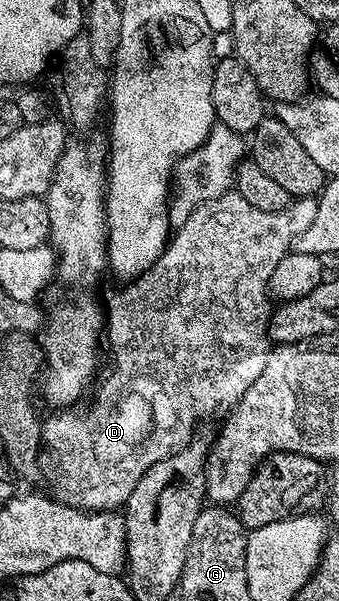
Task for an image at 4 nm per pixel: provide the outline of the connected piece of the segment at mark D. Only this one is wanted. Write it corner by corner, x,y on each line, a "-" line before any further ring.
228,193
213,201
205,201
197,209
193,209
193,213
189,213
184,223
174,228
167,248
163,250
161,257
157,257
155,264
143,275
130,280
124,286
127,287
124,291
119,291
112,297
111,304
106,304
105,307
105,343
106,346
107,343
111,346
111,364
102,368
94,384
93,394
90,396
91,408
88,411
63,409
42,420
41,455
45,460
46,470
48,467
49,470
55,471
51,475
50,494
58,502
66,507
76,507
78,511
113,511
122,508
129,501
129,493
137,489
137,481
141,481
141,477
145,477
145,473
149,473
149,469
153,469
157,461
165,461
165,457
175,454
191,442
196,434
195,422
198,419
207,419
210,415
222,416
230,412
240,397
247,392
249,385
253,385
253,381
261,377
267,354
273,349
273,344
267,337
267,323
271,320
273,310
273,302
271,303
270,297
267,296
267,289
269,293
269,284
274,277
274,270
281,264
281,259
292,250
299,235
305,233
309,225
313,225
313,217
317,217
318,208
319,201
315,197
296,198
283,211
262,211
254,205
249,205
249,201
245,201
245,197
237,193

